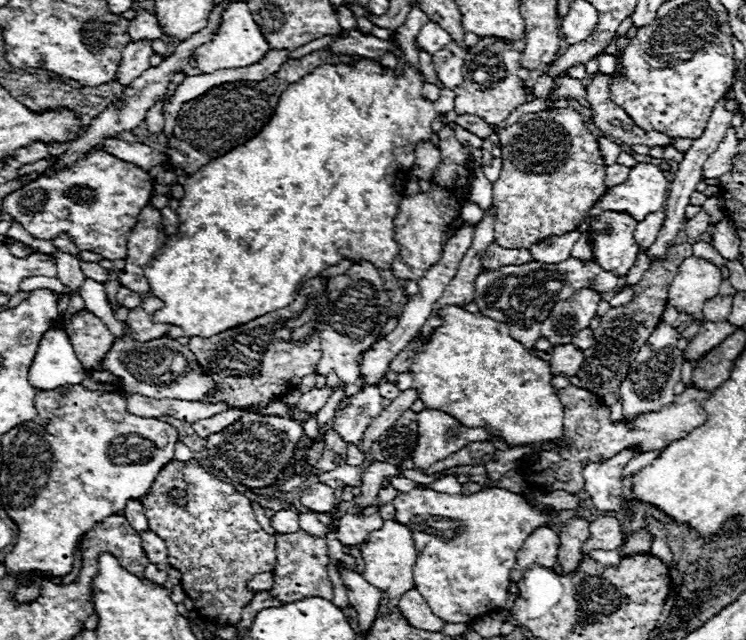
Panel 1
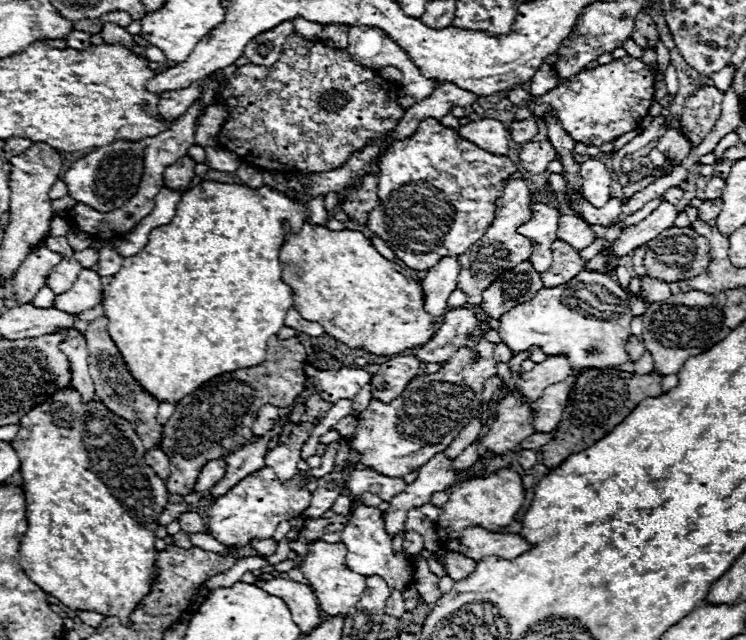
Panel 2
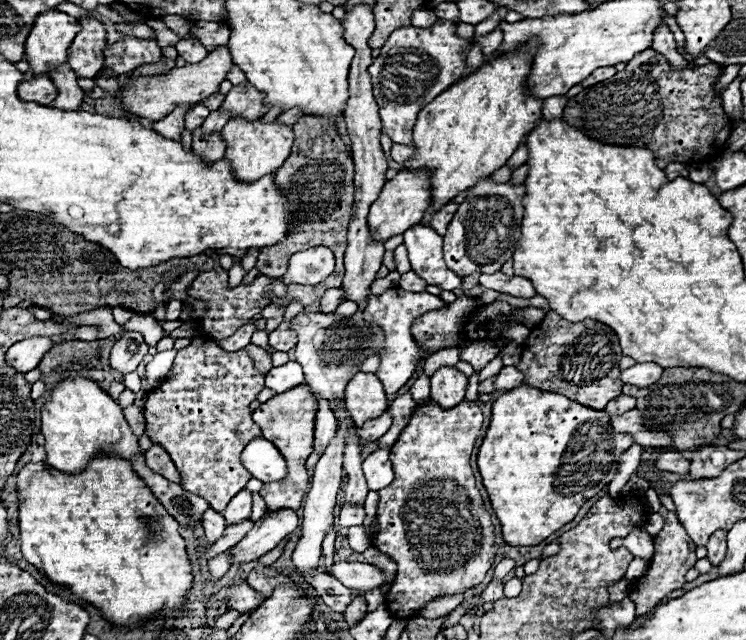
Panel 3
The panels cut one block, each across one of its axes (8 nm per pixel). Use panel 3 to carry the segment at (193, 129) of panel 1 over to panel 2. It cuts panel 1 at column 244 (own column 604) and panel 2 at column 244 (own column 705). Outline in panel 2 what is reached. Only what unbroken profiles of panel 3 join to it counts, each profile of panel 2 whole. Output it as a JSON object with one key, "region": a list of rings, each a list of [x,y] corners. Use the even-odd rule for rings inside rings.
{"region":[[[292,34],[286,40],[286,46],[282,50],[282,58],[278,58],[278,62],[274,62],[273,66],[260,66],[250,63],[246,66],[240,66],[234,74],[230,74],[230,82],[228,82],[226,90],[218,96],[218,104],[228,106],[230,114],[228,114],[226,122],[222,124],[222,130],[218,132],[216,142],[218,142],[218,146],[238,154],[246,164],[258,166],[258,168],[264,168],[264,170],[278,170],[278,172],[294,172],[294,170],[298,170],[298,172],[328,172],[328,170],[336,170],[336,168],[342,168],[348,162],[350,154],[362,150],[368,144],[368,140],[382,138],[384,134],[394,130],[394,126],[398,124],[398,120],[402,118],[402,112],[404,112],[398,104],[398,92],[400,92],[400,88],[398,88],[396,82],[388,82],[378,72],[360,66],[358,62],[352,60],[352,56],[346,50],[334,50],[334,48],[324,46],[318,40],[306,40],[298,34]]]}

